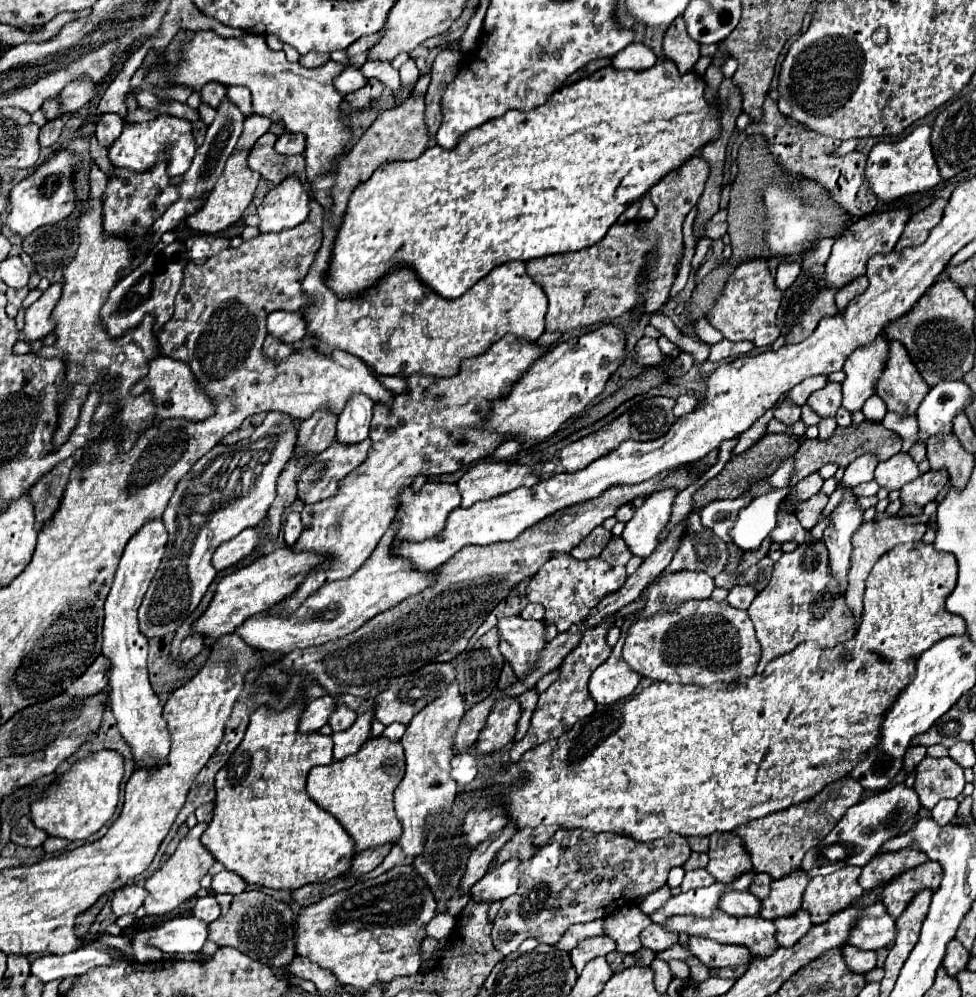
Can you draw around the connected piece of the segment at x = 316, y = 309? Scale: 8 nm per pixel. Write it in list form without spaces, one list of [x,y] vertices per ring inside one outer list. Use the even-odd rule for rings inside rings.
[[[328,220],[328,224],[324,224],[322,248],[302,282],[304,294],[312,298],[312,306],[302,310],[302,314],[308,322],[308,334],[316,336],[316,348],[320,352],[330,354],[332,350],[344,350],[384,376],[408,378],[414,372],[456,376],[462,360],[484,354],[504,334],[512,332],[532,342],[544,332],[546,294],[526,274],[526,262],[496,266],[456,300],[444,300],[430,292],[416,272],[404,264],[392,268],[374,288],[368,288],[356,298],[336,296],[324,276],[328,274],[328,260],[338,228],[340,220]]]

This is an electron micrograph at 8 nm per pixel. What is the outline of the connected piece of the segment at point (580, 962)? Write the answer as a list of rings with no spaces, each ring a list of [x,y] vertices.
[[[594,936],[594,938],[588,938],[588,940],[582,940],[576,948],[570,950],[570,960],[572,960],[572,966],[574,970],[580,974],[582,968],[596,956],[606,956],[608,952],[612,952],[616,948],[614,940],[608,938],[608,936]]]

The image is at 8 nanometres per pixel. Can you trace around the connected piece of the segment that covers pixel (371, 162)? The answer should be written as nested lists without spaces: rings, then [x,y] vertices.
[[[410,94],[396,108],[384,110],[376,118],[376,122],[362,134],[362,138],[348,152],[348,156],[340,162],[340,168],[336,174],[336,186],[332,190],[334,218],[342,218],[342,214],[346,212],[350,194],[356,190],[358,184],[366,182],[378,166],[386,162],[396,162],[396,160],[414,160],[428,148],[428,144],[430,144],[430,138],[424,124],[424,98],[416,98],[414,94]]]

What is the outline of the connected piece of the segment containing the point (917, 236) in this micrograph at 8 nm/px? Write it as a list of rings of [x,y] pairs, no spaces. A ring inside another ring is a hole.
[[[938,198],[934,200],[928,208],[916,212],[908,222],[906,222],[906,228],[896,244],[896,252],[904,250],[904,248],[910,248],[910,246],[920,246],[922,242],[926,242],[928,238],[928,232],[942,220],[942,212],[944,212],[944,206],[946,206],[946,200],[944,198]]]

